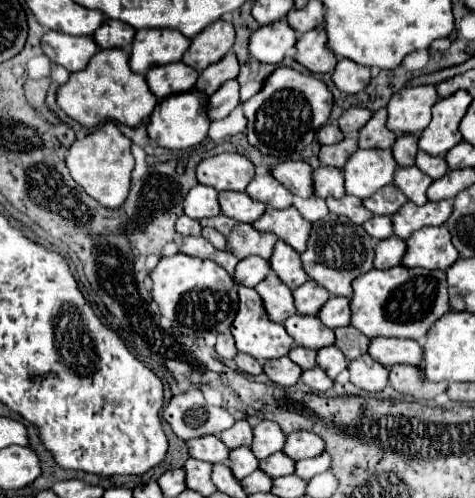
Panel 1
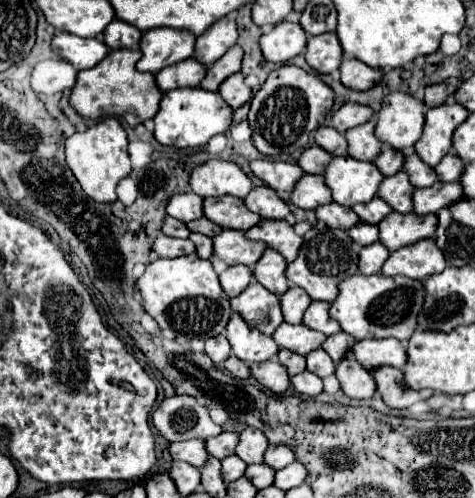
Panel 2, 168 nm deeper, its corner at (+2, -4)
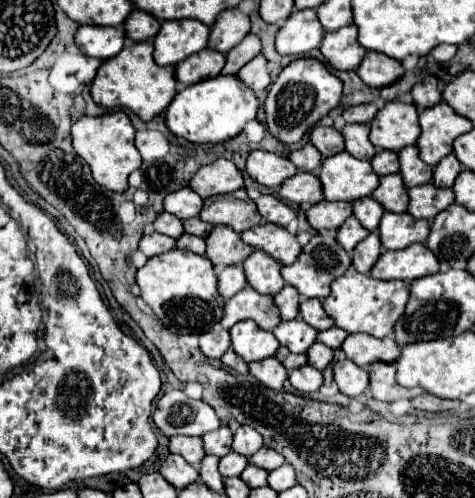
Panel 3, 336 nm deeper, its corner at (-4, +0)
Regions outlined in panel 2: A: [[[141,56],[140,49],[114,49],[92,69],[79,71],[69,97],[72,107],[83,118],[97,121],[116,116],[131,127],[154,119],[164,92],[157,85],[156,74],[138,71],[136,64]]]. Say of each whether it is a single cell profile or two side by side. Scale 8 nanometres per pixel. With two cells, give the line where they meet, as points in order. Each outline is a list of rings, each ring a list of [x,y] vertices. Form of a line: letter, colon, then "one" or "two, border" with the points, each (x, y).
A: one

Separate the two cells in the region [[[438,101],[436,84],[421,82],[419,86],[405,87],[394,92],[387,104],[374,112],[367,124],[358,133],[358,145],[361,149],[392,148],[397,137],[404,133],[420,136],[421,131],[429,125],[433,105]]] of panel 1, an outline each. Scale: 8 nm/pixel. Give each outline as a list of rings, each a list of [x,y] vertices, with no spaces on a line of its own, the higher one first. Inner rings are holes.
[[[421,82],[419,86],[405,87],[394,92],[387,99],[386,109],[388,112],[387,127],[397,136],[411,133],[420,136],[421,131],[429,125],[433,105],[438,101],[436,84]]]
[[[386,107],[374,112],[371,119],[358,133],[358,145],[361,149],[392,148],[398,136],[387,127],[387,118]]]

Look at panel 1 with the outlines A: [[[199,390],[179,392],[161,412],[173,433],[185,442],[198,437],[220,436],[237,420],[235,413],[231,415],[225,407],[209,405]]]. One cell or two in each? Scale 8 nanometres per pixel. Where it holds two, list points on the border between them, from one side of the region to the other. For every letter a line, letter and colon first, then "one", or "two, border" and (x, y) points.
A: one

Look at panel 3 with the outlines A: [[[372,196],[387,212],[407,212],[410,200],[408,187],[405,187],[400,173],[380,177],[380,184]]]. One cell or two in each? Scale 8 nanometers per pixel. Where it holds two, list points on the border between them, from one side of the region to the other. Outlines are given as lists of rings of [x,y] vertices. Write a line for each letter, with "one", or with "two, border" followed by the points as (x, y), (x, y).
A: one

